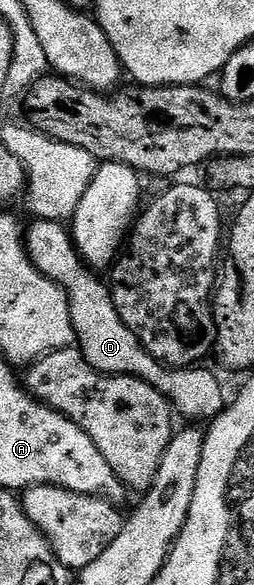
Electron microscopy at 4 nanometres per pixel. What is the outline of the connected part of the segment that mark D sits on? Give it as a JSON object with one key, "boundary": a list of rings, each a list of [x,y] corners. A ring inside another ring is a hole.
{"boundary":[[[38,219],[34,222],[24,235],[26,251],[38,271],[65,288],[76,345],[94,371],[103,375],[132,375],[146,381],[169,400],[177,414],[179,412],[184,418],[190,419],[186,421],[210,421],[221,415],[224,397],[217,377],[205,367],[170,368],[155,361],[143,348],[138,335],[120,320],[109,286],[86,266],[69,230],[65,230],[65,226],[57,220]]]}

